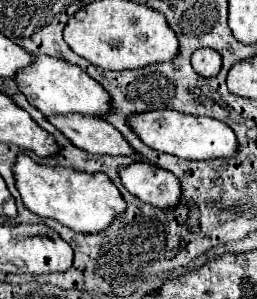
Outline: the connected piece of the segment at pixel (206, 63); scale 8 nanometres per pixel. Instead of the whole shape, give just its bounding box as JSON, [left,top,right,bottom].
[192,48,222,76]

